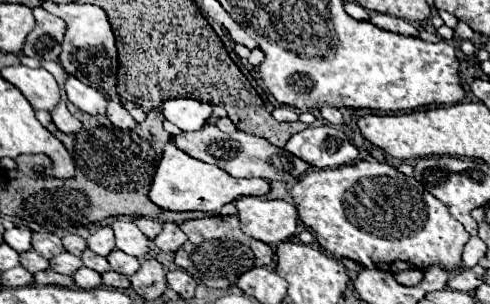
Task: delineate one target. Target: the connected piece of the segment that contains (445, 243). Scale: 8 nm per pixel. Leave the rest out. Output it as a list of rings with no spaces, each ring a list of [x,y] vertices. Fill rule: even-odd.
[[[355,161],[333,169],[307,171],[291,189],[299,219],[313,229],[319,245],[337,259],[349,257],[367,269],[385,269],[391,273],[405,269],[425,269],[431,265],[455,269],[461,261],[469,233],[451,217],[449,209],[421,187],[419,181],[399,173],[395,167],[379,161]]]

